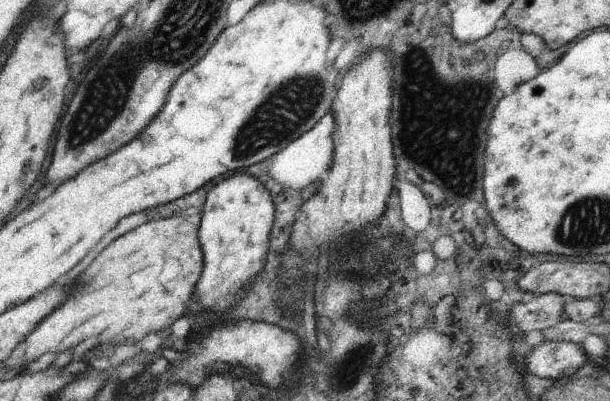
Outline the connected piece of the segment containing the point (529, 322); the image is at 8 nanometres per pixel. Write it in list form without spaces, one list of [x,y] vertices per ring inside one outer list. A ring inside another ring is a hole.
[[[557,293],[535,295],[529,303],[517,303],[511,309],[509,319],[525,332],[555,326],[565,321],[563,307],[567,303],[567,298],[569,297]]]

